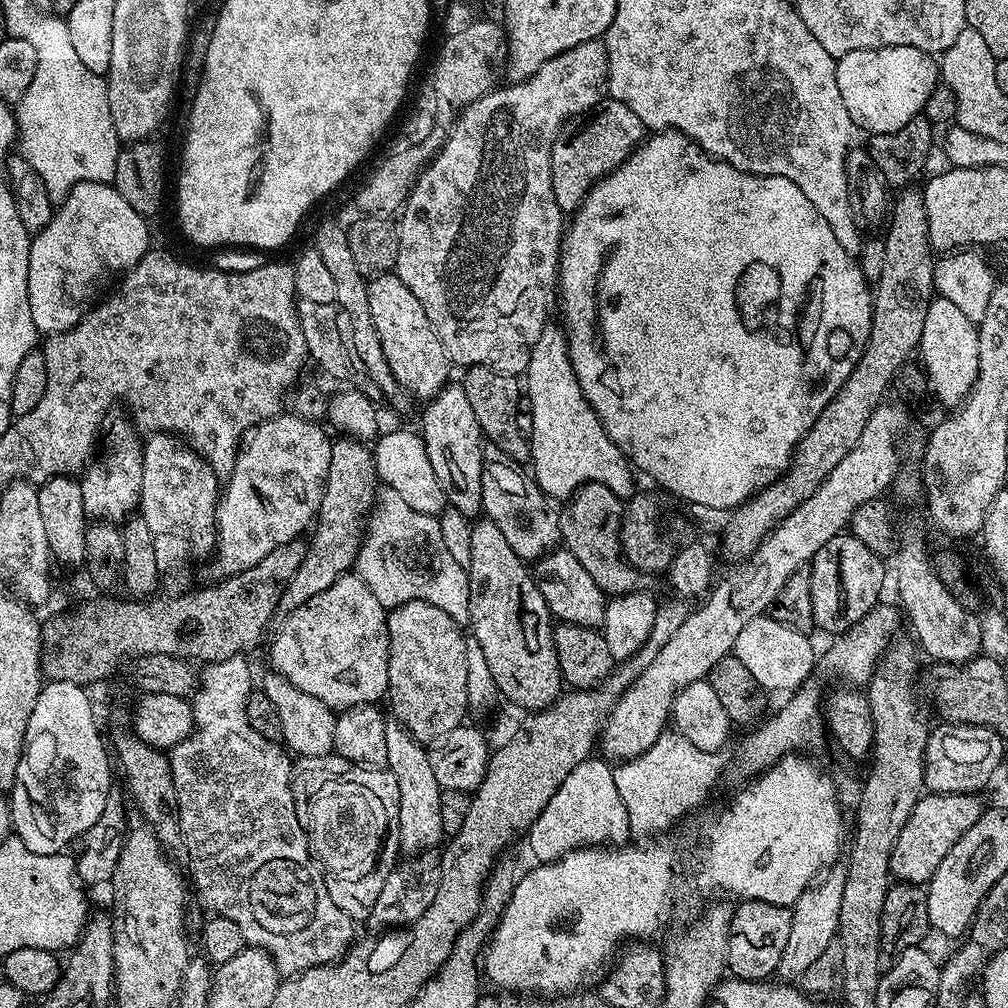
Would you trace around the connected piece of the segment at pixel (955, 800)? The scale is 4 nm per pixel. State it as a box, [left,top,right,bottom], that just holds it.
[890,792,986,885]

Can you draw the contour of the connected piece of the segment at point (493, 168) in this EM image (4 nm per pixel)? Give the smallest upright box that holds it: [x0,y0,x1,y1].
[394,39,608,377]

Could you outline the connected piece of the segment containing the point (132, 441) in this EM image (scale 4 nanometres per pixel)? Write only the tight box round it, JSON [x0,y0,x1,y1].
[79,419,142,522]

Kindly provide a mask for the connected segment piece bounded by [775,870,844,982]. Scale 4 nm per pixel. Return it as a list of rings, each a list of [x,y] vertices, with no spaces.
[[[829,871],[819,882],[813,883],[791,905],[792,921],[790,922],[790,939],[782,950],[782,958],[778,962],[775,975],[784,982],[799,981],[806,974],[811,963],[830,946],[830,942],[838,936],[838,910],[842,910],[843,871]]]

